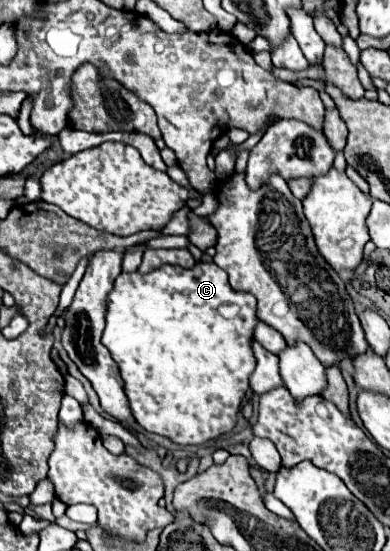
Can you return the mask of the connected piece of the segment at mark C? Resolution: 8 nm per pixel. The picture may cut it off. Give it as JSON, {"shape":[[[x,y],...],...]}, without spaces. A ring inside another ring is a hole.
{"shape":[[[136,249],[128,255],[124,255],[122,259],[122,273],[116,283],[114,289],[108,295],[108,311],[106,311],[106,329],[102,335],[102,343],[108,347],[108,351],[112,353],[114,361],[120,367],[120,375],[124,379],[124,391],[126,397],[130,401],[130,409],[138,421],[140,427],[144,427],[150,433],[158,433],[162,437],[168,437],[170,441],[174,441],[176,445],[202,445],[218,435],[230,433],[236,427],[236,419],[240,413],[240,405],[242,399],[246,397],[246,391],[250,389],[250,373],[254,371],[254,353],[250,349],[250,341],[254,341],[254,327],[258,325],[258,315],[256,315],[256,299],[250,293],[238,293],[234,289],[230,289],[228,285],[228,273],[224,269],[220,269],[216,263],[196,263],[192,269],[182,269],[182,267],[174,267],[174,265],[162,265],[160,269],[140,275],[136,269],[140,265],[142,259],[142,249]],[[222,305],[224,309],[236,309],[238,313],[228,317],[222,313]]]}

